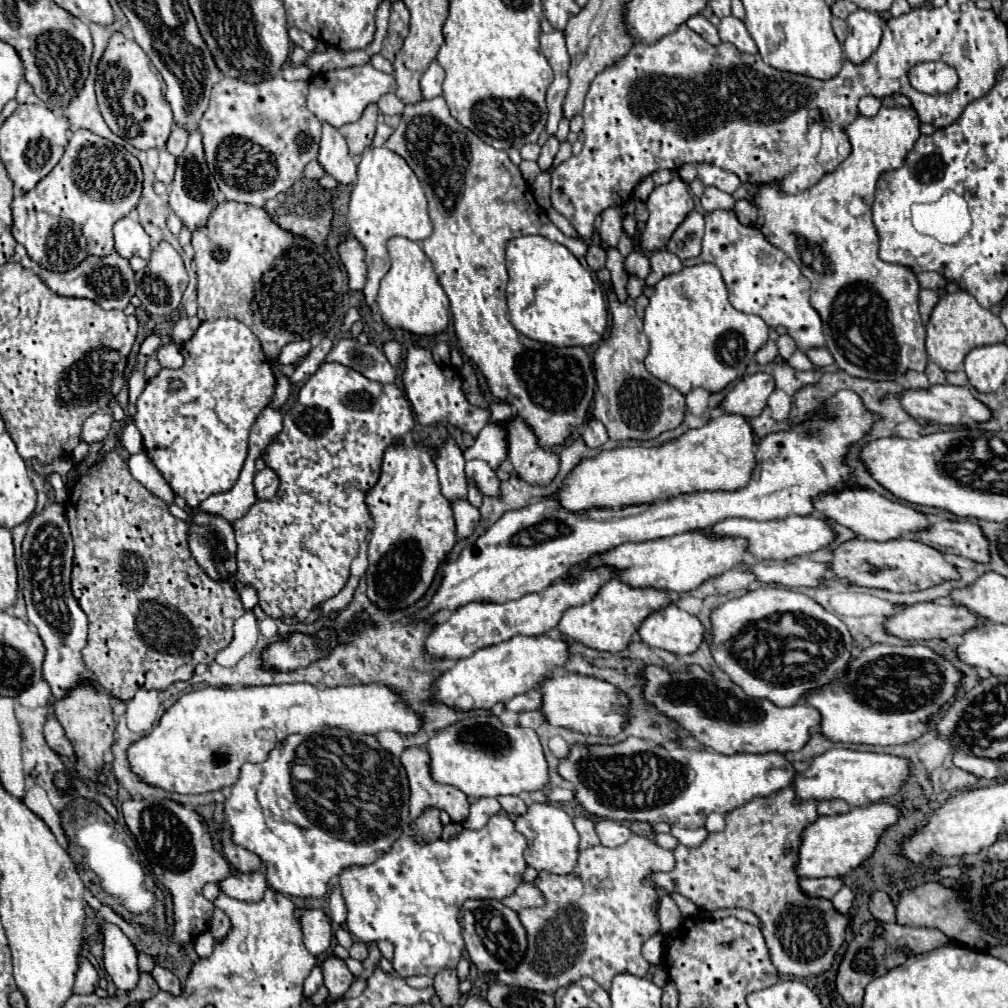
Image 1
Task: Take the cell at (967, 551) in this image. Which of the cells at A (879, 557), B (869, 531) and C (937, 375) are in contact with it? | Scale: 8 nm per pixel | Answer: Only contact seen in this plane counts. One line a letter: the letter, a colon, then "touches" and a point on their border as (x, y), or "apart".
A: touches (931, 546)
B: touches (924, 530)
C: apart

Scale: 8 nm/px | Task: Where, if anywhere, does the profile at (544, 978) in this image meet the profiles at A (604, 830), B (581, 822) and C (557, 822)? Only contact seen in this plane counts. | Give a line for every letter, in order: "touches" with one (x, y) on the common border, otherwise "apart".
A: touches (616, 846)
B: touches (589, 846)
C: touches (562, 874)

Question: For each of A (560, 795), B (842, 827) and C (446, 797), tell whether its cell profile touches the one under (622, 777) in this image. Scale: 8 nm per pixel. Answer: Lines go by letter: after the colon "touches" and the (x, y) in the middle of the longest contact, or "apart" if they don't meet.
A: touches (574, 792)
B: apart
C: apart

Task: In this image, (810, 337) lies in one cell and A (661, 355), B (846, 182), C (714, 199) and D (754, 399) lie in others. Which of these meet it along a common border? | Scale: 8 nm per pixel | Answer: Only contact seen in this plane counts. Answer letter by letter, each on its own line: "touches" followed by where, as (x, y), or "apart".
A: touches (728, 292)
B: touches (801, 274)
C: touches (719, 208)
D: apart

